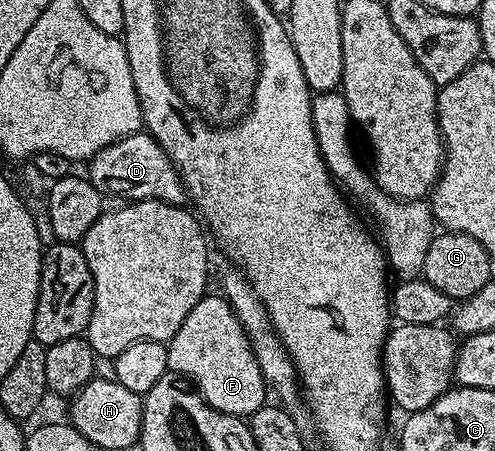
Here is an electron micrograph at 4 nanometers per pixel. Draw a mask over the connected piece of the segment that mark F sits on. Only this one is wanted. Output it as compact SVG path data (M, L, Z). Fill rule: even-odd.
M205 295L200 299L197 307L193 307L193 311L189 311L189 315L185 317L185 323L181 323L181 327L177 329L177 335L173 335L171 340L166 342L167 368L180 377L186 377L217 411L249 419L268 400L269 386L263 380L261 367L257 363L257 355L247 338L247 332L241 327L231 305L222 295L211 296Z

